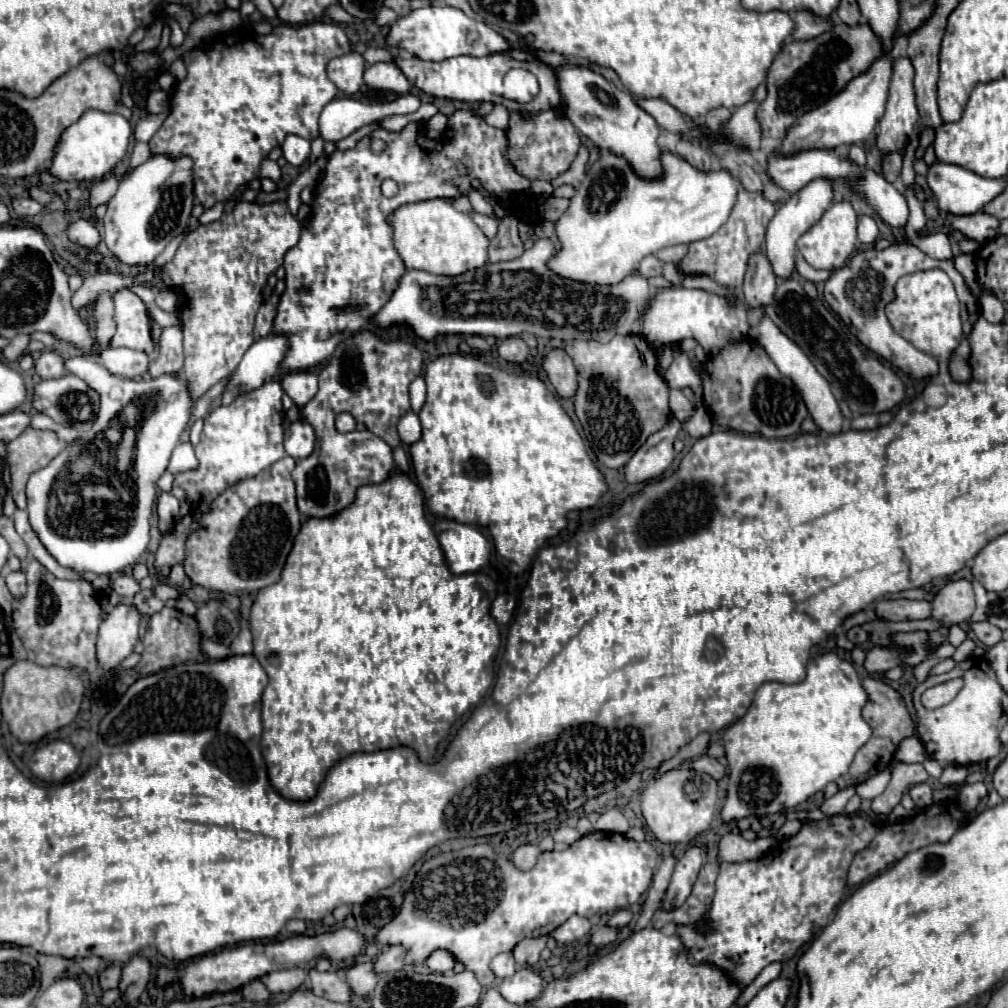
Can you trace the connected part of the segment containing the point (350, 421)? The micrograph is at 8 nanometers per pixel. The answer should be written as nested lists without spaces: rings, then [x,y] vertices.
[[[340,413],[340,415],[336,415],[336,429],[340,433],[354,431],[356,429],[356,419],[350,413]]]

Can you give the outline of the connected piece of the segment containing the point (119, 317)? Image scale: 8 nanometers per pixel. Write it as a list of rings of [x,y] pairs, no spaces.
[[[120,289],[114,293],[114,323],[116,333],[108,347],[128,347],[154,353],[154,341],[150,335],[150,313],[144,301],[130,289]]]

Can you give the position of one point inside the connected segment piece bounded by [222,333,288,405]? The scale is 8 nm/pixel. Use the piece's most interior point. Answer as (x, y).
(263, 360)

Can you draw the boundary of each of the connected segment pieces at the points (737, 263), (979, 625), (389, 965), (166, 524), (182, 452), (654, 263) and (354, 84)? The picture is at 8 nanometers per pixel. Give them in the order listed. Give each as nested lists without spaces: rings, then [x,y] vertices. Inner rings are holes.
[[[742,189],[738,195],[738,203],[734,205],[728,221],[712,237],[690,243],[690,249],[678,267],[686,275],[702,273],[702,275],[708,275],[710,279],[714,279],[718,285],[724,285],[730,289],[740,289],[748,253],[762,249],[766,227],[768,227],[770,219],[774,217],[774,213],[776,213],[776,205],[772,205],[770,201],[764,201],[764,197],[760,197],[760,193],[750,193],[750,191]]]
[[[968,621],[968,627],[974,631],[974,635],[982,641],[984,647],[992,647],[1002,641],[1002,631],[988,621]]]
[[[394,945],[388,947],[378,959],[376,959],[376,971],[386,973],[386,971],[398,971],[404,967],[404,957],[406,957],[406,947]]]
[[[160,493],[156,499],[156,513],[158,513],[158,529],[160,533],[168,533],[168,529],[174,523],[174,517],[180,509],[180,501],[176,497],[172,497],[170,493]]]
[[[180,443],[180,445],[174,449],[174,453],[172,453],[168,471],[170,471],[170,473],[182,473],[182,471],[195,469],[197,466],[198,461],[196,460],[194,448],[191,443]]]
[[[648,255],[648,257],[644,257],[644,259],[640,261],[638,273],[640,273],[642,277],[646,277],[646,279],[656,277],[656,275],[660,275],[660,273],[662,273],[662,263],[660,263],[654,255]]]
[[[350,51],[342,57],[336,57],[326,65],[328,79],[346,95],[358,93],[360,85],[364,83],[362,81],[362,69],[364,69],[362,55],[354,53],[354,51]]]

